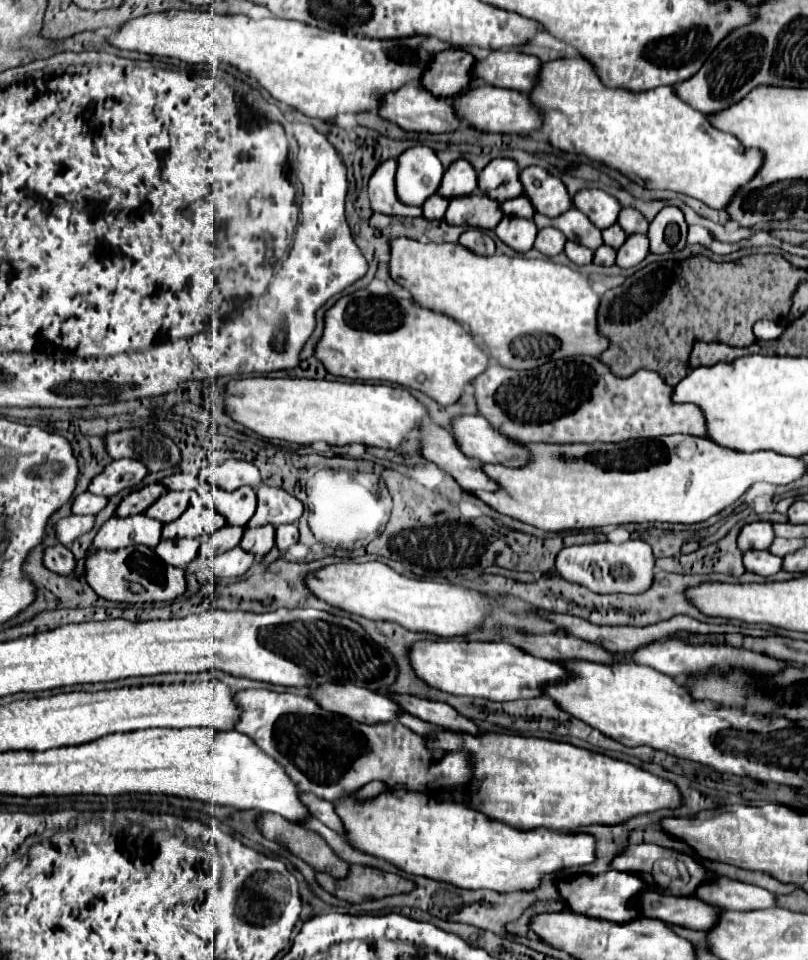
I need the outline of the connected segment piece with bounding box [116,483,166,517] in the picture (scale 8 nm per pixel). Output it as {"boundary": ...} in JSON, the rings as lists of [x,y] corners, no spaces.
{"boundary":[[[154,483],[154,485],[146,485],[138,491],[132,491],[128,493],[120,505],[116,507],[116,515],[118,517],[130,517],[130,515],[138,515],[138,513],[144,513],[162,493],[164,493],[164,485],[160,483]]]}

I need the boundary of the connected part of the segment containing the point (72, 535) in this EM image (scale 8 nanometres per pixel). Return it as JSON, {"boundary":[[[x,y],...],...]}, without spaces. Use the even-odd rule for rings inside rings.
{"boundary":[[[68,515],[54,525],[58,543],[70,545],[74,539],[82,537],[94,525],[94,515]]]}

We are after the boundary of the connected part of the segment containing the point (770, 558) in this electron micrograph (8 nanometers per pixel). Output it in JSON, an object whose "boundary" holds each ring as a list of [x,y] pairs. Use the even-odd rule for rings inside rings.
{"boundary":[[[756,549],[746,551],[742,563],[744,563],[746,571],[752,571],[752,573],[758,573],[764,577],[770,577],[782,569],[782,559],[772,555],[770,551],[756,551]]]}

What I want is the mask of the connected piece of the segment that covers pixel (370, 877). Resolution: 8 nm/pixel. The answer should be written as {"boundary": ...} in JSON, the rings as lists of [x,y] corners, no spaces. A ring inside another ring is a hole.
{"boundary":[[[350,865],[348,875],[342,879],[316,873],[316,881],[320,883],[322,889],[348,903],[362,903],[368,899],[380,899],[380,897],[406,893],[414,889],[414,883],[400,875],[384,873],[380,869],[372,869],[364,865]]]}

